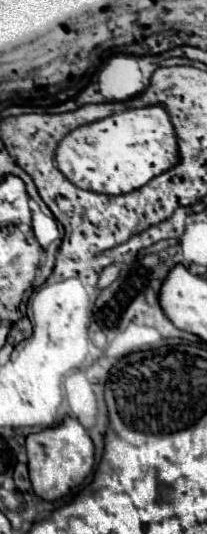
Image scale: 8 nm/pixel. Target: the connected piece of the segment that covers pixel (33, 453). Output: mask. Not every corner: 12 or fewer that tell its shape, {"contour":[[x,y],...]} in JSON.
{"contour":[[77,419],[25,441],[31,485],[45,501],[65,497],[95,465]]}

